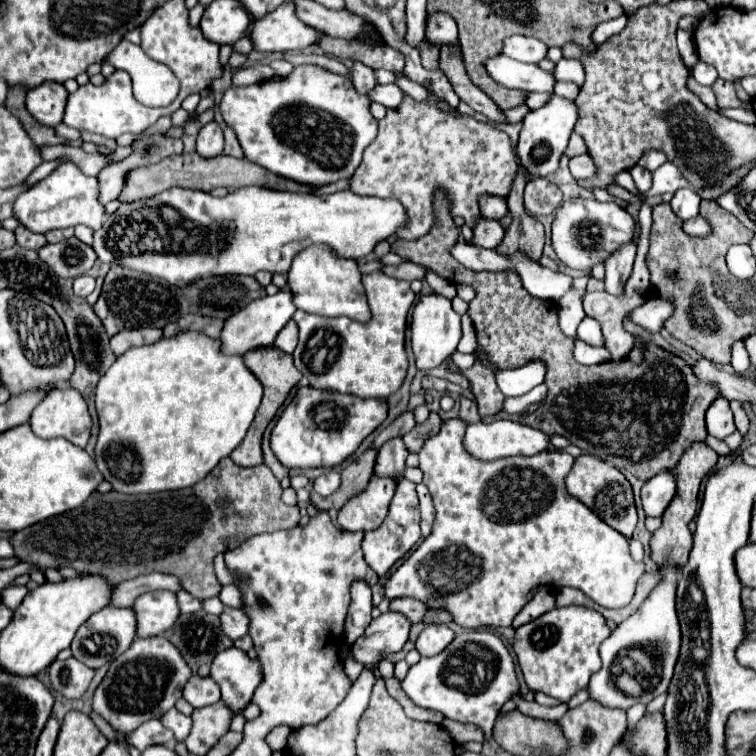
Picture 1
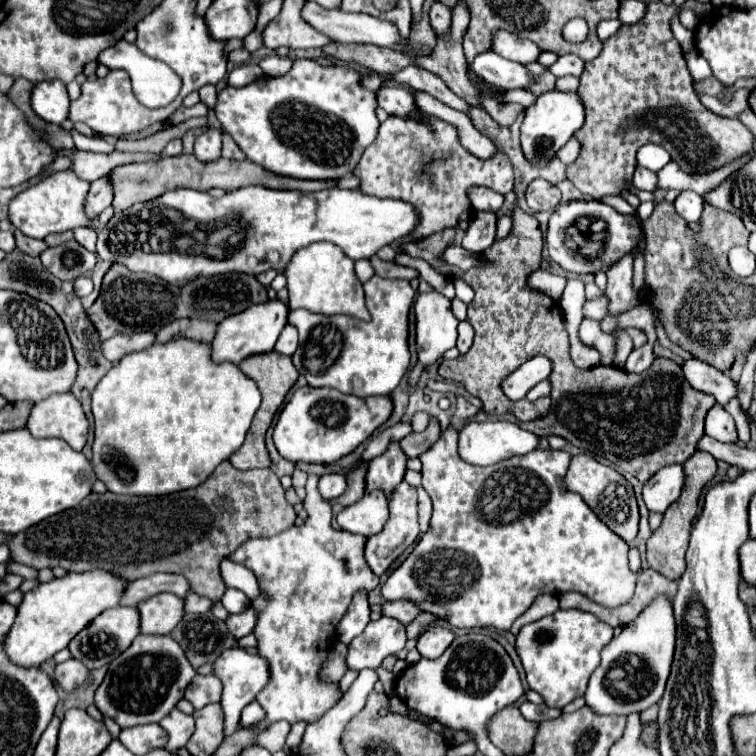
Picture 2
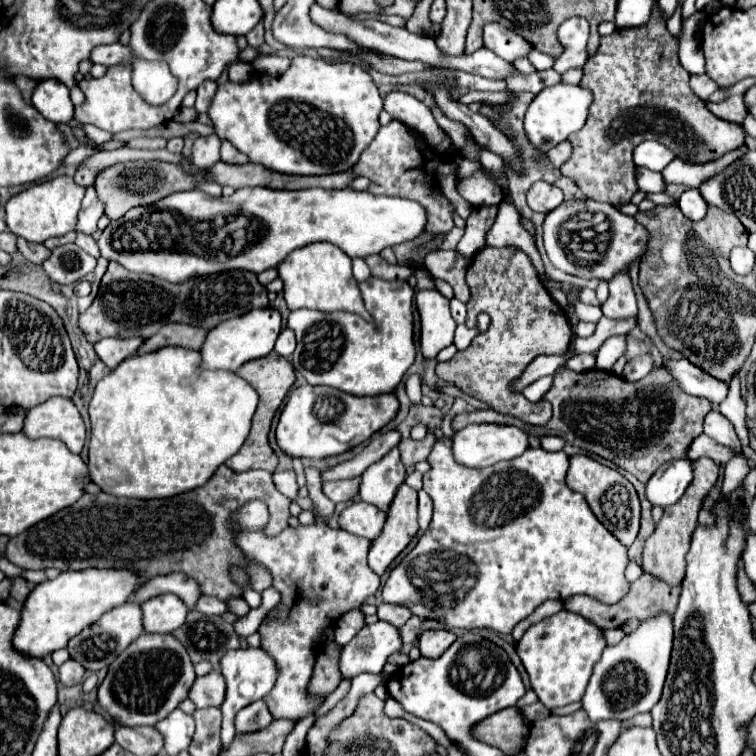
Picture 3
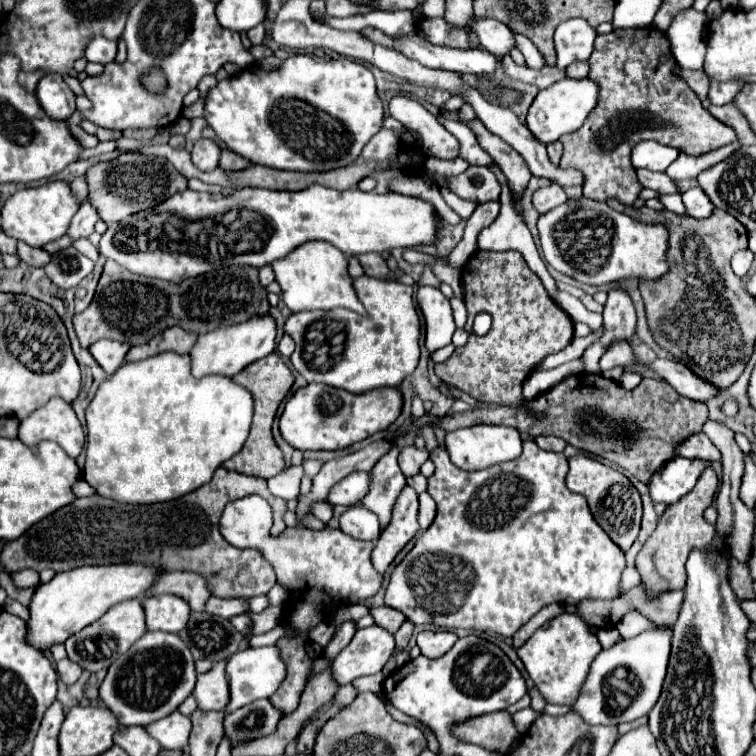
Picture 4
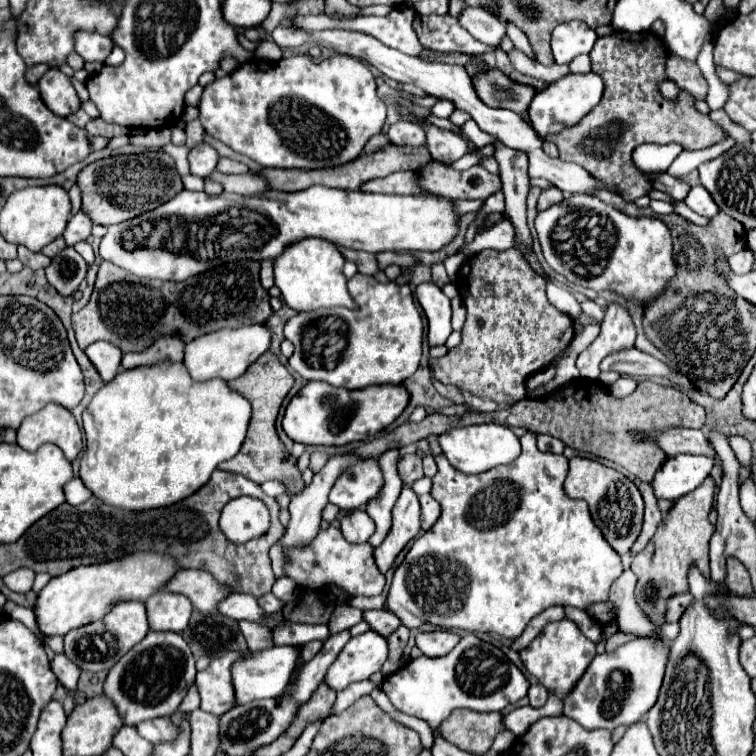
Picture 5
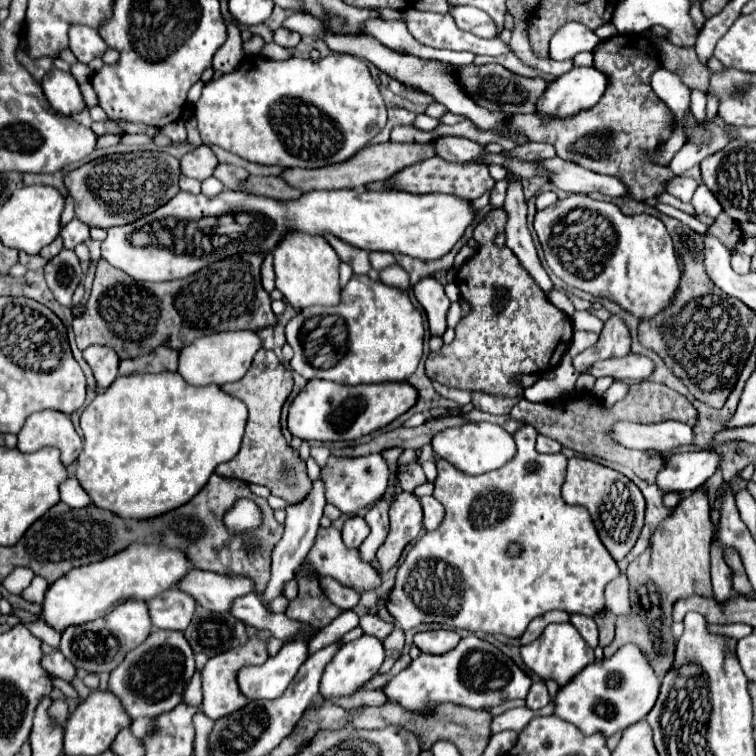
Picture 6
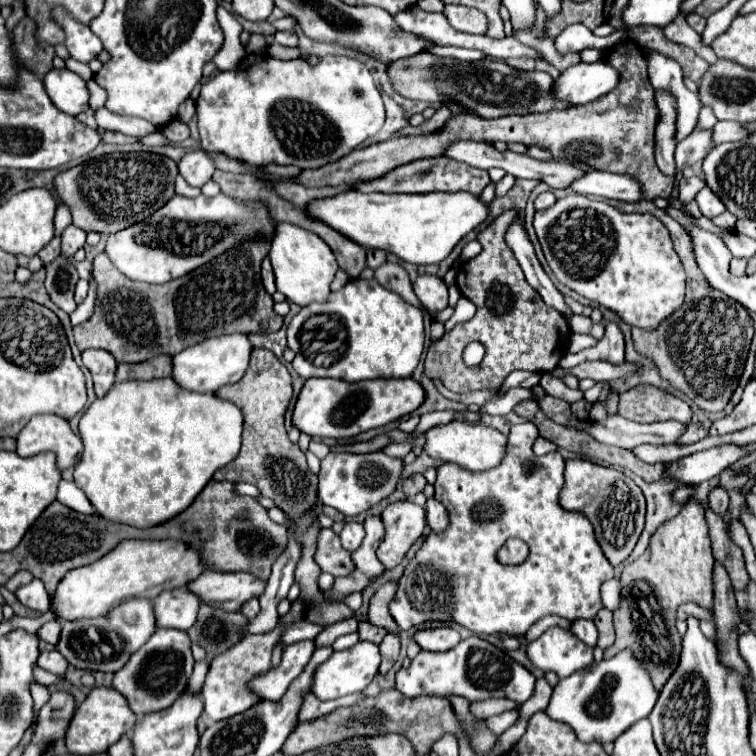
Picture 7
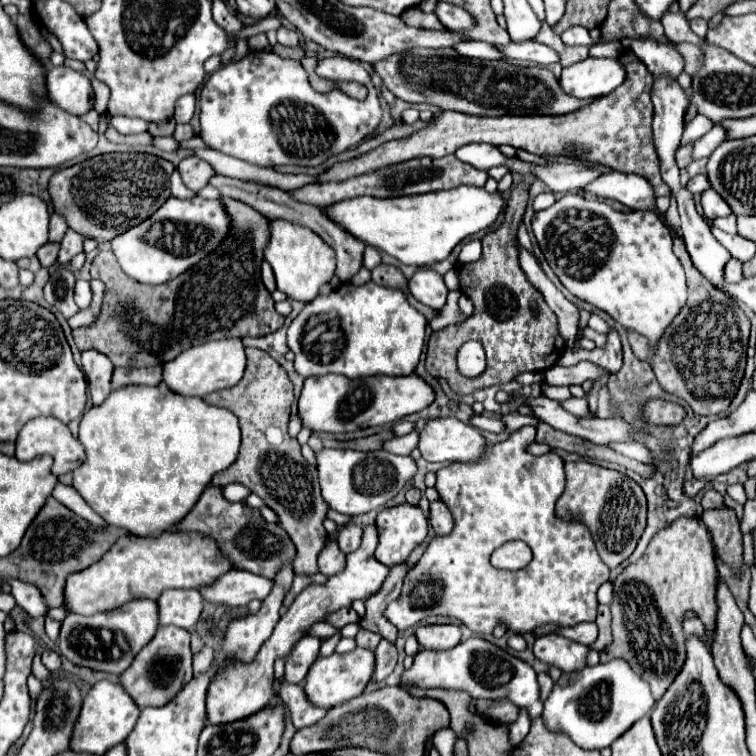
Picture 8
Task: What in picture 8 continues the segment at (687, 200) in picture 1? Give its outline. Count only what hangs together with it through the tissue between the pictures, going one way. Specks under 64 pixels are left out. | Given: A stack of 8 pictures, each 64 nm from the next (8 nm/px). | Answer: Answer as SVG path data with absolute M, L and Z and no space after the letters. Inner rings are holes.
M708 188L708 190L702 192L700 204L702 204L704 216L706 216L708 220L714 220L714 218L718 218L718 216L728 216L728 214L732 212L732 210L728 208L728 204L726 204L712 188Z

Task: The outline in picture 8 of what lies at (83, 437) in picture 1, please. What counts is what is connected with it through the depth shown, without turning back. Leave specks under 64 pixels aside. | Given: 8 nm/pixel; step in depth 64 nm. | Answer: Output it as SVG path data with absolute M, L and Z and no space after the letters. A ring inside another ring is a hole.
M56 418L30 420L16 438L16 458L32 460L34 456L50 454L54 458L52 472L56 476L72 472L84 462L84 448L72 436L68 426Z

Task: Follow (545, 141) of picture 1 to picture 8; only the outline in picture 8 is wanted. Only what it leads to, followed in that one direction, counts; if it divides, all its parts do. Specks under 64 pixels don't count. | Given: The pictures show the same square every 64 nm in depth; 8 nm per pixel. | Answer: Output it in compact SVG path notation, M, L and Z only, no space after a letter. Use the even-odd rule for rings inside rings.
M586 58L562 70L560 86L568 96L590 100L606 96L624 82L624 68L614 58Z

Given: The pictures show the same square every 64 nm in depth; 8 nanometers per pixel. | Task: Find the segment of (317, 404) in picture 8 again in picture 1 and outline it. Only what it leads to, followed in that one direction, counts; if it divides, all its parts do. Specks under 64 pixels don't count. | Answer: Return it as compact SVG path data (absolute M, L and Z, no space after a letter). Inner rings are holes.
M312 386L300 388L294 400L284 408L270 432L270 448L278 462L290 470L296 468L334 468L344 462L362 440L374 432L388 414L384 400L362 400Z

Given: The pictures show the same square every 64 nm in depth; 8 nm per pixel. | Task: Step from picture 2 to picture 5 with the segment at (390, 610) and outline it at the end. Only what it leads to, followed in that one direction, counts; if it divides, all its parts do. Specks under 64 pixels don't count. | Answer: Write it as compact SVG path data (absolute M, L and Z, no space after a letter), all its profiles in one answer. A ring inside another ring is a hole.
M382 608L382 610L366 610L364 620L368 620L370 628L376 630L378 634L382 634L382 636L390 636L400 626L400 620L396 616L392 616L392 612L388 612L386 608Z

